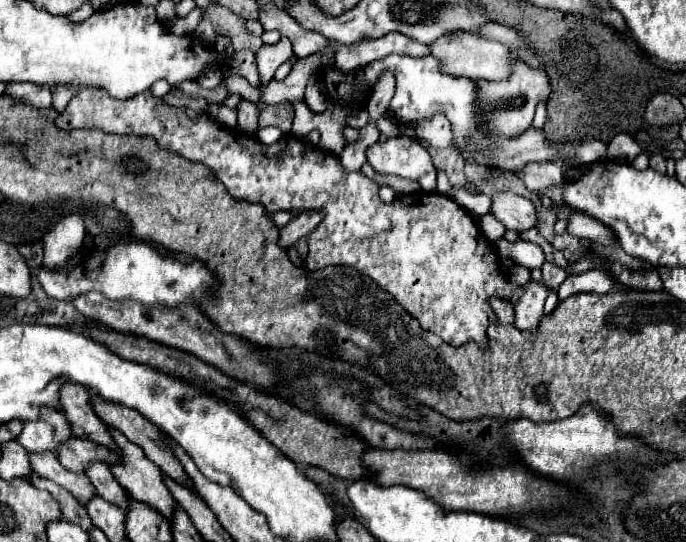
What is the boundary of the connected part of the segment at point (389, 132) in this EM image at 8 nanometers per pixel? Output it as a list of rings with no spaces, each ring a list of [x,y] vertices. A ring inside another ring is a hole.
[[[380,117],[380,119],[376,121],[376,127],[378,127],[378,131],[380,131],[386,139],[390,139],[390,137],[398,137],[398,135],[400,135],[396,123],[390,121],[388,117]]]

